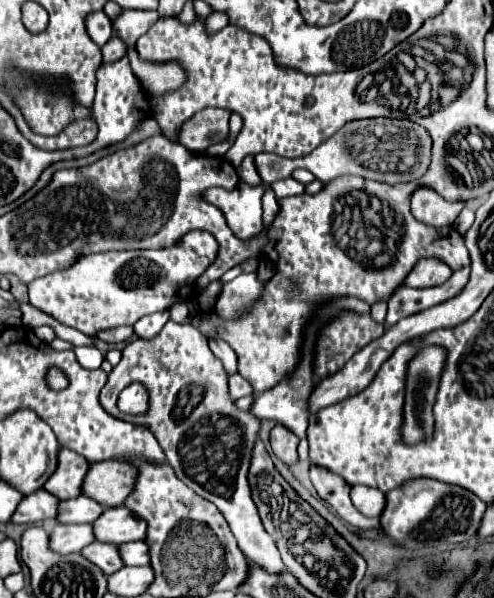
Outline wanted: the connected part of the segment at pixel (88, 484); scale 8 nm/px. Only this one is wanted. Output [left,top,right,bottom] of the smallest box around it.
[83,461,137,507]

